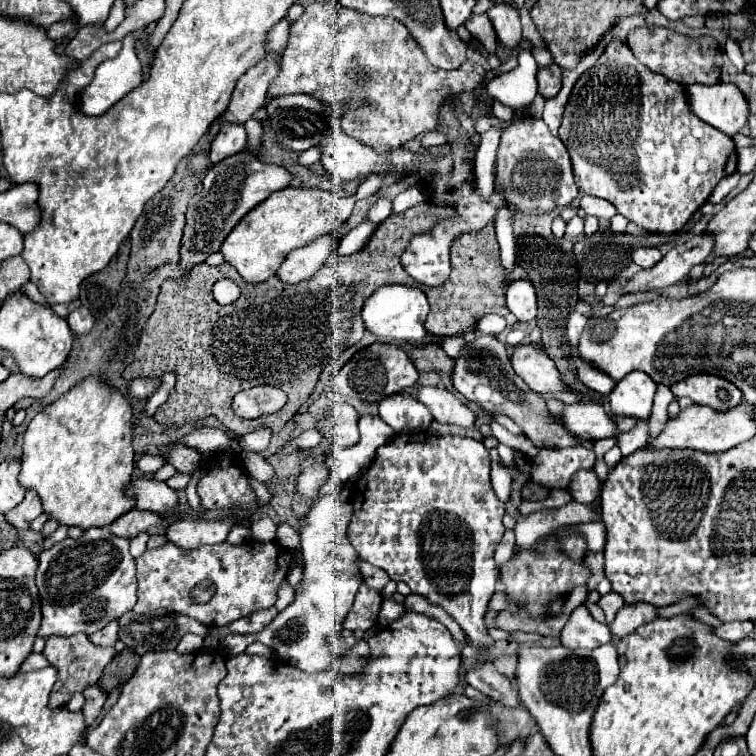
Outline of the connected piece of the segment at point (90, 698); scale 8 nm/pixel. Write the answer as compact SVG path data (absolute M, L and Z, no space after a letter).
M93 684L91 688L85 688L85 706L83 706L83 714L85 714L85 720L87 724L93 724L107 700L107 692L99 688L99 684Z

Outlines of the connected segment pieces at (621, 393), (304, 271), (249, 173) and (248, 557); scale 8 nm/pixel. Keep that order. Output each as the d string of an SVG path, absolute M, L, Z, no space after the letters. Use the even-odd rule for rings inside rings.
M631 372L619 380L609 394L609 406L613 414L649 418L653 408L657 384L643 372Z
M331 234L321 236L309 246L297 248L295 252L291 252L291 256L287 256L287 260L283 260L283 264L279 266L277 278L285 280L287 284L299 284L311 278L327 260L327 256L333 252L333 248L335 248L335 242Z
M247 150L215 164L203 178L203 190L197 192L187 206L187 224L183 230L181 250L179 250L181 276L187 276L191 268L203 264L207 256L219 252L223 240L237 226L237 222L249 210L261 204L269 194L287 188L291 178L293 176L285 168L275 164L265 164Z
M247 540L243 544L213 544L201 546L197 550L181 550L167 542L163 548L145 550L143 556L135 560L137 568L137 604L135 612L151 612L157 608L167 608L183 612L205 626L227 626L239 618L251 616L257 610L269 608L277 600L279 586L287 580L293 564L301 564L299 550L285 550L277 542L255 542ZM209 580L215 586L215 596L207 604L195 604L191 590L197 582Z

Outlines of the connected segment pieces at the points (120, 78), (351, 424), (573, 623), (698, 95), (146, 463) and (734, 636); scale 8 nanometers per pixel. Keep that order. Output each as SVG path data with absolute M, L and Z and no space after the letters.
M123 38L123 50L115 60L103 62L91 84L81 94L81 110L89 116L105 114L127 92L141 84L141 62L135 54L135 38Z
M341 404L333 410L329 410L321 420L317 422L317 430L323 436L325 444L349 448L359 442L359 428L357 428L357 412L349 404Z
M581 604L561 630L561 644L565 648L599 648L611 640L611 632L605 624L597 622L589 610Z
M691 84L687 86L687 100L699 120L727 136L735 136L747 124L749 106L735 84Z
M145 454L145 456L137 462L137 466L139 466L143 472L147 472L147 474L157 472L163 464L167 464L167 460L165 460L163 456L149 456L149 454Z
M725 622L713 628L713 632L717 632L717 636L727 642L735 642L735 640L747 638L751 634L751 628L753 628L751 622Z

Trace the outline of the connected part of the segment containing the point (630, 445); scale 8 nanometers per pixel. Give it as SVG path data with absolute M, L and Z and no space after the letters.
M639 420L633 430L617 436L617 446L621 448L623 456L629 456L635 450L643 448L643 444L647 444L647 440L649 440L649 426L645 420Z

